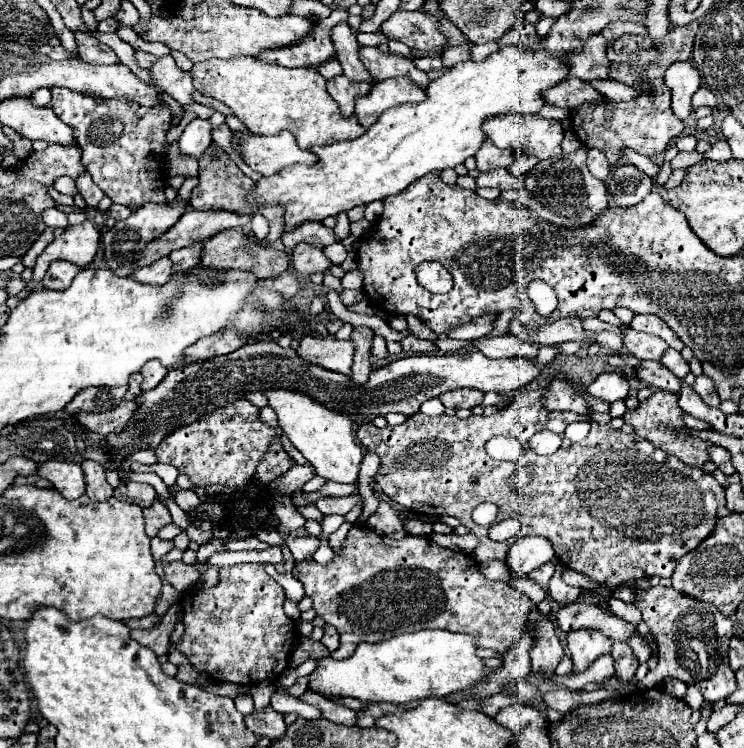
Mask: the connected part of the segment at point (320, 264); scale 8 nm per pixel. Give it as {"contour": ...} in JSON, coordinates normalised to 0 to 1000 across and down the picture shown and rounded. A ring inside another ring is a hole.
{"contour":[[[401,326],[392,334],[392,358],[406,369],[419,369],[425,364],[435,364],[441,356],[444,356],[444,350],[430,332],[422,332],[414,326]]]}

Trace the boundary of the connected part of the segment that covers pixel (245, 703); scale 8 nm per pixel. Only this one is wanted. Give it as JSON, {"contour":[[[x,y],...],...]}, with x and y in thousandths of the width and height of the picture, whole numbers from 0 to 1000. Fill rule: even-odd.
{"contour":[[[328,925],[328,928],[320,928],[317,933],[315,933],[315,939],[317,939],[317,947],[331,957],[331,955],[339,955],[339,949],[341,949],[341,941],[339,941],[339,930],[336,930],[336,925]]]}

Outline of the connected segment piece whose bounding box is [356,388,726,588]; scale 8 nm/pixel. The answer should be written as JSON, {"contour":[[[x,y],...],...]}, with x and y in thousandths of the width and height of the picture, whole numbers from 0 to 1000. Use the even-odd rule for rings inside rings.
{"contour":[[[699,519],[694,521],[691,535],[688,535],[680,545],[672,545],[672,548],[669,548],[667,553],[661,553],[661,556],[632,556],[632,559],[626,559],[626,561],[618,561],[616,556],[599,556],[599,553],[594,553],[594,556],[581,559],[581,556],[573,556],[573,553],[567,553],[567,551],[559,551],[559,553],[551,556],[540,570],[519,570],[519,572],[505,572],[503,567],[489,567],[489,570],[484,570],[484,575],[478,578],[481,591],[484,591],[492,602],[508,607],[508,612],[511,612],[511,626],[508,626],[508,631],[505,631],[505,636],[503,636],[505,655],[511,655],[513,660],[519,660],[527,671],[538,674],[538,676],[540,676],[543,682],[548,682],[548,684],[573,687],[573,690],[581,690],[581,693],[591,693],[591,690],[610,690],[610,693],[616,693],[624,703],[629,703],[637,714],[642,714],[645,727],[642,727],[642,733],[637,735],[637,749],[642,749],[642,751],[651,751],[651,749],[675,749],[675,751],[680,751],[680,738],[683,738],[685,725],[661,725],[661,722],[656,719],[659,703],[640,703],[640,698],[634,695],[634,682],[637,682],[642,674],[648,674],[648,671],[664,671],[664,674],[669,676],[669,682],[672,682],[667,698],[680,695],[680,693],[694,693],[694,695],[699,698],[699,711],[696,711],[696,717],[704,717],[704,714],[723,714],[723,717],[737,719],[737,722],[742,725],[745,738],[747,738],[747,743],[753,746],[753,751],[758,751],[763,759],[769,759],[769,762],[774,762],[774,765],[785,765],[788,770],[793,770],[793,775],[798,775],[798,778],[804,778],[804,781],[809,781],[809,783],[815,783],[815,786],[825,786],[825,783],[833,783],[833,781],[858,778],[858,775],[863,775],[863,773],[879,773],[879,770],[884,770],[884,773],[901,773],[903,765],[906,765],[906,759],[909,759],[909,754],[914,751],[914,746],[922,743],[925,738],[930,738],[930,733],[935,733],[938,727],[944,727],[944,722],[957,714],[957,706],[962,706],[962,695],[965,695],[962,682],[965,682],[965,676],[976,676],[973,652],[962,644],[962,639],[960,639],[957,634],[944,631],[941,626],[930,626],[930,623],[925,623],[925,620],[909,615],[909,610],[895,607],[892,602],[882,599],[876,591],[871,591],[871,588],[855,583],[852,578],[849,578],[849,580],[839,580],[836,575],[825,575],[820,567],[806,570],[806,567],[801,567],[801,564],[793,564],[793,578],[790,578],[790,583],[788,583],[782,591],[766,591],[766,588],[758,583],[758,575],[761,575],[761,570],[763,570],[766,564],[780,561],[777,553],[774,553],[774,551],[739,551],[739,548],[734,548],[734,545],[728,543],[728,529],[731,529],[731,527],[734,527],[734,519],[723,519],[723,521]],[[728,575],[742,575],[742,578],[747,578],[747,580],[755,583],[755,596],[753,596],[753,602],[750,602],[747,607],[742,607],[742,610],[723,610],[723,607],[718,607],[718,604],[710,599],[712,583],[718,583],[720,578],[728,578]],[[667,580],[688,583],[688,586],[694,586],[694,588],[704,596],[702,615],[715,623],[718,639],[715,639],[715,644],[712,644],[702,658],[691,658],[691,655],[683,652],[683,636],[694,628],[694,618],[669,618],[669,615],[659,612],[659,610],[653,607],[653,602],[651,602],[651,594],[653,594],[661,583],[667,583]]]}

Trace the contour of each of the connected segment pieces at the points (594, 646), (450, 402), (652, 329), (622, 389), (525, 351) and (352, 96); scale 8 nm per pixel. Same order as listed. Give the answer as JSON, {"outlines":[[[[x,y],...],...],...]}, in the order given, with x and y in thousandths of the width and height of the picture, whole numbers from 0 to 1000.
{"outlines":[[[[774,842],[761,850],[763,872],[769,880],[769,901],[785,898],[801,880],[812,877],[823,866],[823,856],[801,842]]],[[[618,519],[618,521],[608,521],[608,524],[597,524],[591,529],[591,537],[599,543],[599,545],[629,545],[634,548],[637,543],[648,540],[651,535],[651,524],[642,524],[642,521],[634,521],[634,519]]],[[[855,420],[847,439],[858,441],[858,444],[871,444],[871,447],[878,447],[887,449],[898,463],[903,463],[906,468],[914,468],[919,460],[917,455],[879,420]]],[[[812,497],[788,521],[798,532],[806,532],[806,535],[823,540],[823,537],[839,535],[844,529],[844,508],[833,497]]],[[[680,444],[675,449],[648,449],[634,457],[640,468],[653,473],[656,479],[685,479],[685,476],[707,476],[720,479],[723,468],[718,468],[710,457],[699,455],[688,444]]],[[[462,99],[446,104],[438,110],[441,126],[454,136],[457,147],[462,155],[470,155],[476,150],[476,136],[481,128],[489,128],[497,123],[500,112],[489,112],[489,110],[478,110],[478,107],[468,107]]]]}

